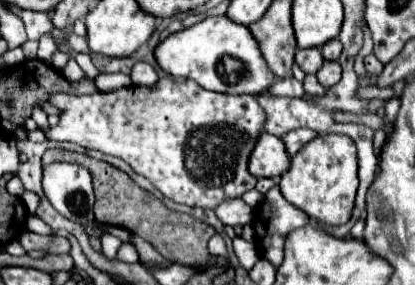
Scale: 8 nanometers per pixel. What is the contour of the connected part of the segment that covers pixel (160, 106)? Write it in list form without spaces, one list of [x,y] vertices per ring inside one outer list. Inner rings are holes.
[[[169,77],[159,79],[151,87],[123,87],[113,93],[95,95],[67,95],[53,93],[48,99],[51,105],[63,109],[59,125],[49,129],[51,141],[71,141],[85,149],[97,149],[113,157],[121,157],[131,169],[147,177],[167,199],[189,207],[221,205],[227,199],[237,199],[245,191],[253,189],[257,179],[249,173],[249,157],[267,121],[263,107],[253,95],[227,95],[207,91],[195,81],[173,81]]]

